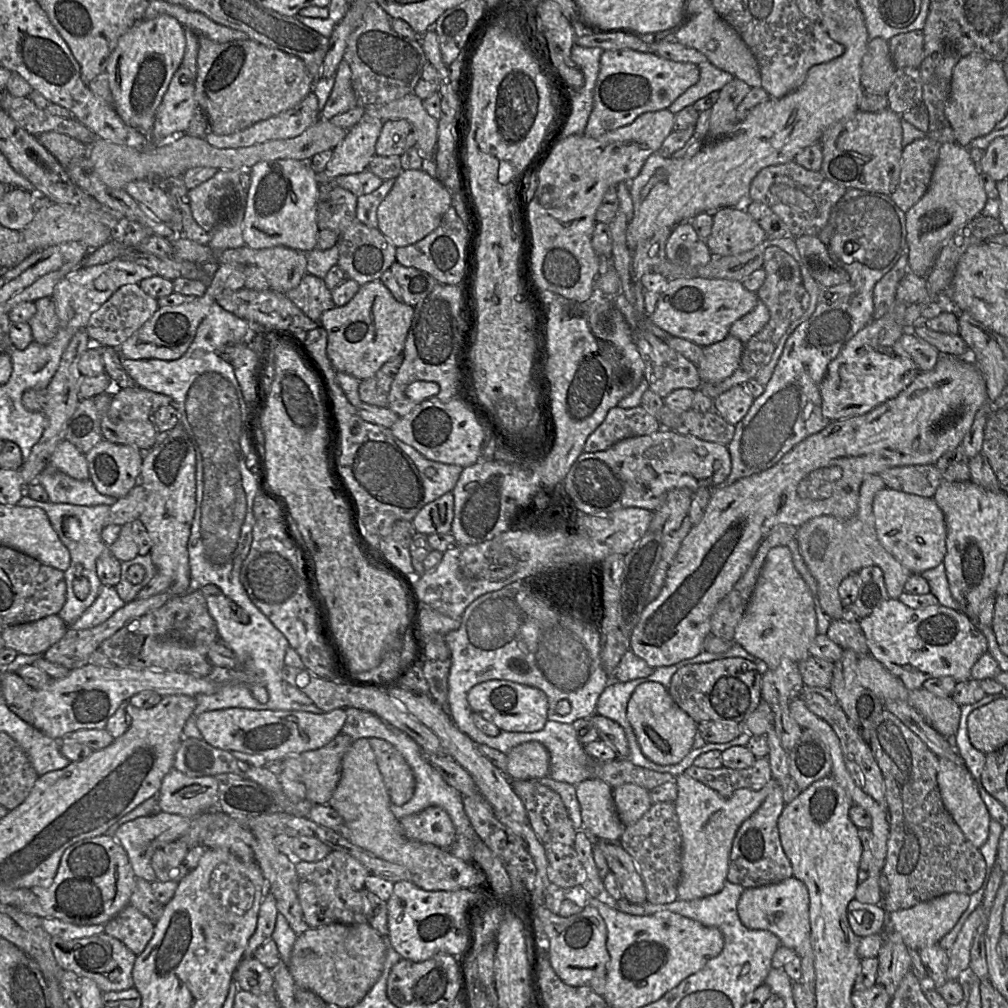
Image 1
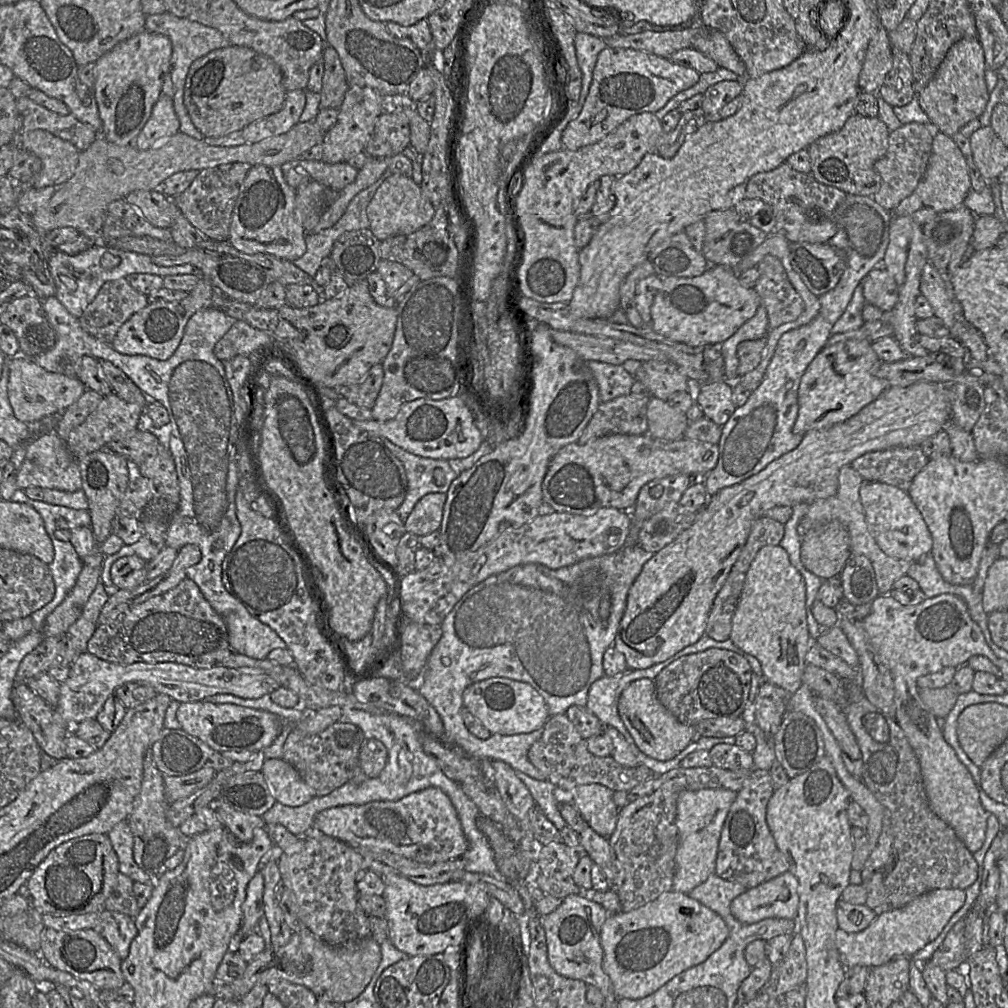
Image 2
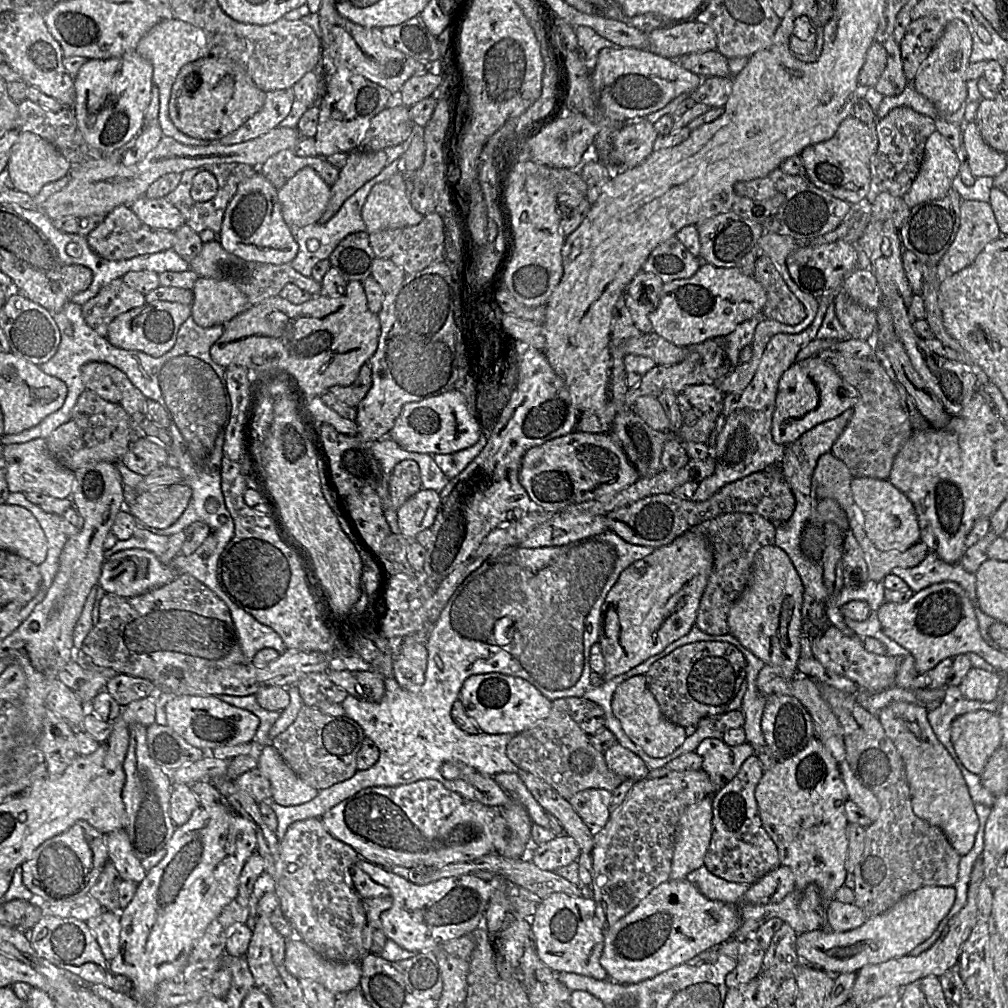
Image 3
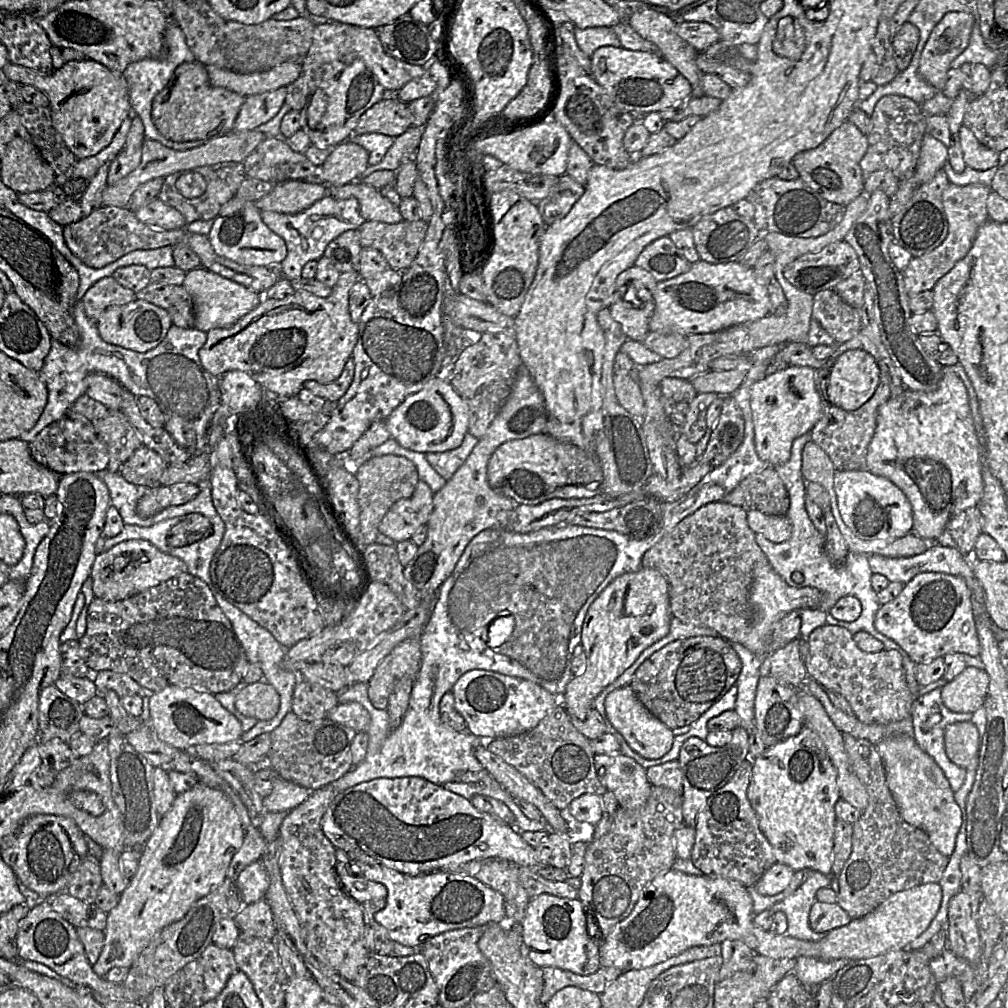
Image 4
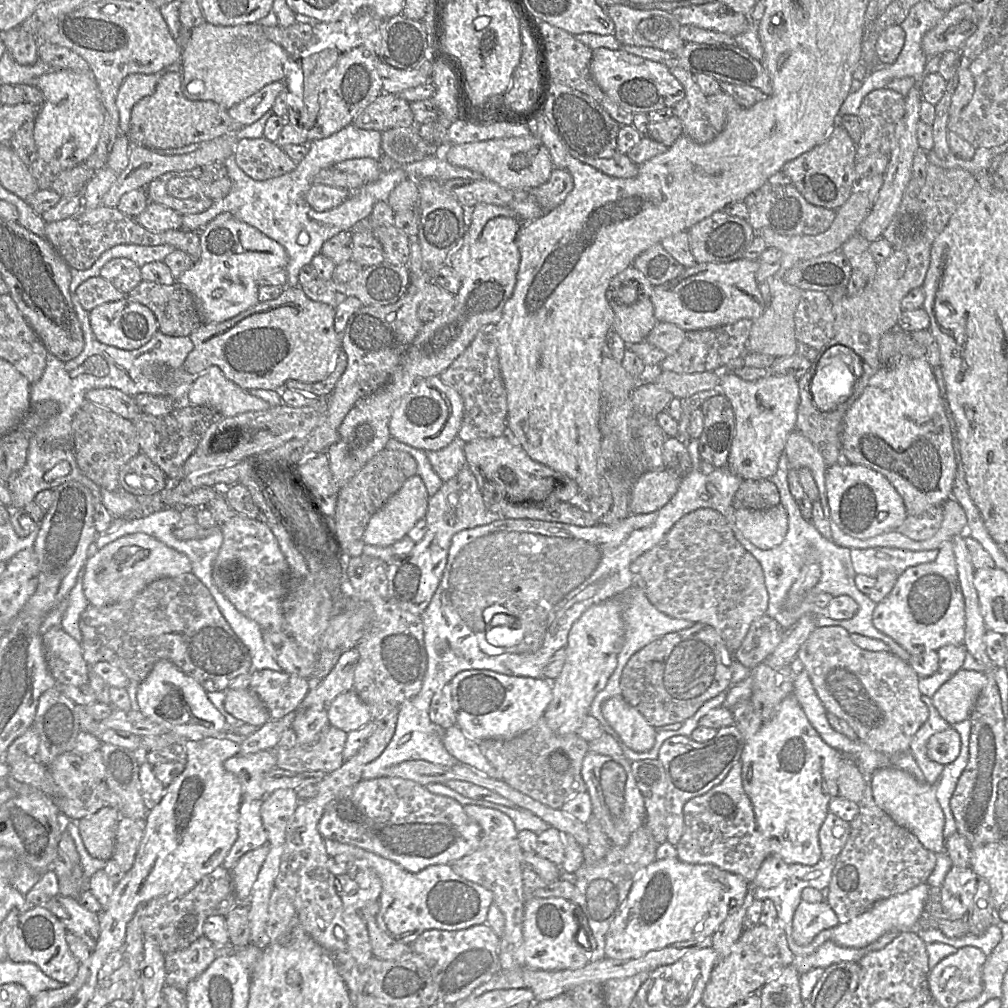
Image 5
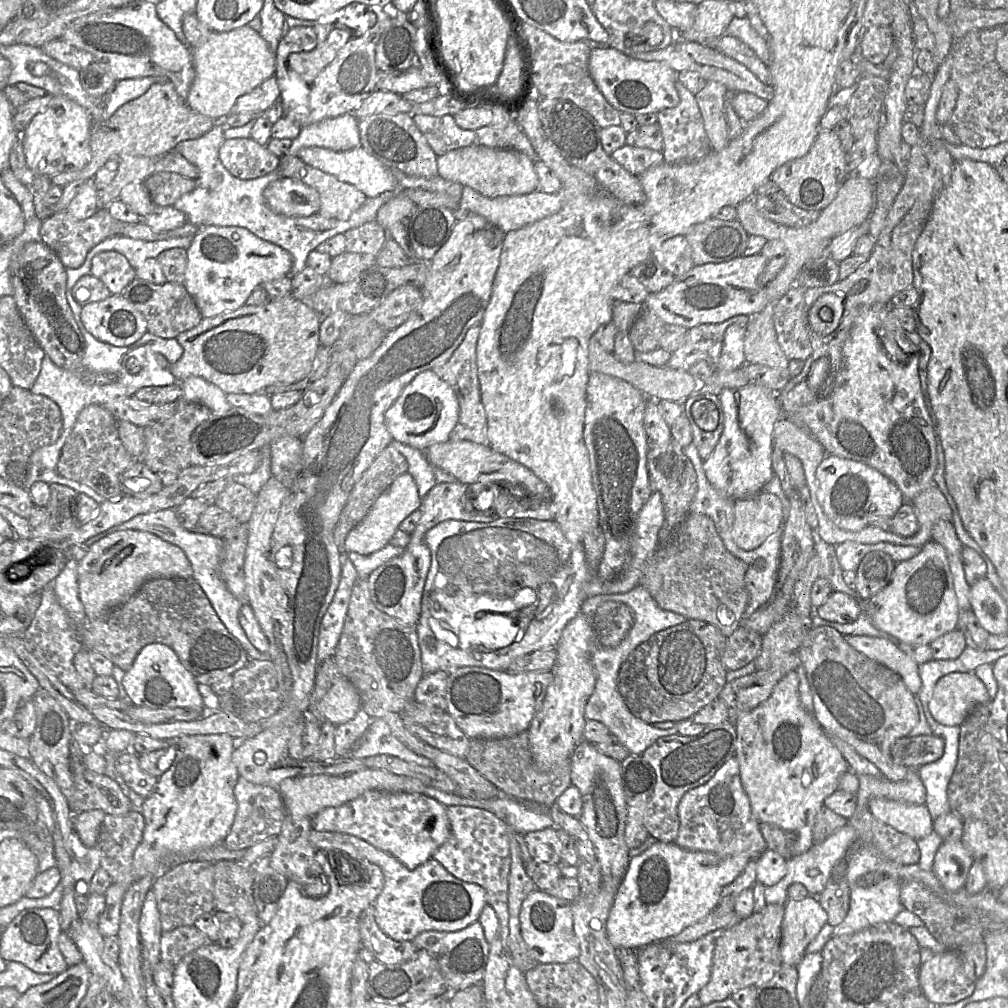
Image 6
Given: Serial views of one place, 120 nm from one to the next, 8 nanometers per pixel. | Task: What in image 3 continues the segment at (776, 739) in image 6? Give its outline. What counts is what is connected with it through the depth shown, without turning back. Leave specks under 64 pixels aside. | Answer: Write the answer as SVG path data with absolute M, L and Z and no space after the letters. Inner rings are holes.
M816 736L810 739L806 747L797 754L782 762L778 762L771 769L765 770L763 776L761 777L759 783L755 788L755 798L757 801L762 825L777 846L780 863L784 866L789 867L794 873L795 889L804 890L809 884L815 884L819 889L819 893L824 906L835 900L835 893L839 887L844 885L847 875L847 871L845 870L845 861L848 851L848 837L846 832L848 820L845 814L845 803L849 799L849 796L846 786L842 780L838 764L833 758L830 751L824 745L824 743Z

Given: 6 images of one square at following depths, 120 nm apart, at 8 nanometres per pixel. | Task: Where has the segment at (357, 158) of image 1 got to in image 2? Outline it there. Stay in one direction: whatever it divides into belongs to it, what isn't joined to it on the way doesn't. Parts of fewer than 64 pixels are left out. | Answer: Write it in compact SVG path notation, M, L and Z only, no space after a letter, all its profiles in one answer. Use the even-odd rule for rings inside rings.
M349 86L344 101L338 109L336 124L325 134L322 161L327 164L347 163L352 157L363 153L382 114L382 97L369 87Z

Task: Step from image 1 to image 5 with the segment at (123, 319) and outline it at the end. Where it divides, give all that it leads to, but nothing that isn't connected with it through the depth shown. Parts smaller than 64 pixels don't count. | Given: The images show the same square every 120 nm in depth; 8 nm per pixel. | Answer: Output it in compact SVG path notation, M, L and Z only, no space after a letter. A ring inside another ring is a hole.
M102 276L90 277L78 286L75 293L83 308L90 312L95 307L127 297Z

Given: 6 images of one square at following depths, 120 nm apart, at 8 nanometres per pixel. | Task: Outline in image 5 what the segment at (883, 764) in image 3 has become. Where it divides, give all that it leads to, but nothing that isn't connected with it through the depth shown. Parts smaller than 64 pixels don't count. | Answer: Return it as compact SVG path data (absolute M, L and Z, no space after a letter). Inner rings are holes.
M866 777L858 814L850 823L846 844L836 858L828 887L821 890L836 913L839 924L848 923L877 901L904 893L926 883L936 865L936 854L927 850L906 828L899 826L874 801L871 777Z

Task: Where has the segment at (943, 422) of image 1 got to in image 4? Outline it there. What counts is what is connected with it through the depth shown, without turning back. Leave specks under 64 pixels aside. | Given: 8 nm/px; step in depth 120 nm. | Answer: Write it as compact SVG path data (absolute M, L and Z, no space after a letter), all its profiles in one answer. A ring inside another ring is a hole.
M641 568L612 581L590 605L584 619L579 643L586 654L585 666L577 670L560 697L568 715L584 720L596 696L645 649L669 633L671 619L669 585L658 571Z

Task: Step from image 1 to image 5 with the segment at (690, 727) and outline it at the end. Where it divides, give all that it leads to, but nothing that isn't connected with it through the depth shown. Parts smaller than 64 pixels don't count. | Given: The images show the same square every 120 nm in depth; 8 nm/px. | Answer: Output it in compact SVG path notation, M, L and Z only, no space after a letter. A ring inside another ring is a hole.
M615 696L602 704L602 713L627 747L635 752L653 748L657 729L622 697Z

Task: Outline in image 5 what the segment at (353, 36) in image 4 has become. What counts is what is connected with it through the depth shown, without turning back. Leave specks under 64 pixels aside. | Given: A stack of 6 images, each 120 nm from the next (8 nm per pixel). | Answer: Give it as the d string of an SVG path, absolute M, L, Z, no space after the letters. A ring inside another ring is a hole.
M384 61L378 62L377 71L382 81L382 93L400 94L401 92L422 85L430 81L421 69L402 70Z

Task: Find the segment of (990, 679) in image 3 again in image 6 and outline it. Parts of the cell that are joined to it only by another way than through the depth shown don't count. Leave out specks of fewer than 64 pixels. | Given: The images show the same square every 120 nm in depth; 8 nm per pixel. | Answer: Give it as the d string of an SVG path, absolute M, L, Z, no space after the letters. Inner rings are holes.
M953 672L937 681L928 709L940 724L960 726L975 706L989 700L985 684L973 672Z

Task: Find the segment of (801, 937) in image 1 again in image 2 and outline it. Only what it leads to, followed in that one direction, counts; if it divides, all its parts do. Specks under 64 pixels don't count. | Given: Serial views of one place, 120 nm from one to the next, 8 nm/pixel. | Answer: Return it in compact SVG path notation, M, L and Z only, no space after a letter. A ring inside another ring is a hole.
M788 870L737 896L731 903L731 913L745 924L767 918L795 920L799 905L798 886L798 879Z

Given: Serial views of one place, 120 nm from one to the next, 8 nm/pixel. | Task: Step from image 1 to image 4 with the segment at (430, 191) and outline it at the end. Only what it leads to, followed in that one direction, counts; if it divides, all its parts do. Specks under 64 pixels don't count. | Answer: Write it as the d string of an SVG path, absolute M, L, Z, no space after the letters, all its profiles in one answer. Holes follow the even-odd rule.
M358 181L342 186L327 187L327 194L339 200L356 198L360 204L360 214L365 221L396 224L404 221L399 207L395 206L380 190Z

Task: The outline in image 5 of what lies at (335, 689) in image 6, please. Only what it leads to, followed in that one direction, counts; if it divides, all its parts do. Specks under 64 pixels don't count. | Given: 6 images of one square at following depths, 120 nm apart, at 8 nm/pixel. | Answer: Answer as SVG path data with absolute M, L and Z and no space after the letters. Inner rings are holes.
M354 690L339 694L327 706L329 725L346 733L358 730L371 722L366 704Z

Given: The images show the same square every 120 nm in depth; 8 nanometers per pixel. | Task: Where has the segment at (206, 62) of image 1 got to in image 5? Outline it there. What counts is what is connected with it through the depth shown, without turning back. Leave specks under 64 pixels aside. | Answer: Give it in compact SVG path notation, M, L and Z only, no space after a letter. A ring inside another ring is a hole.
M179 72L165 73L154 93L139 100L132 108L126 135L131 144L152 150L179 148L192 143L204 143L243 127L228 114L228 109L210 100L189 100L181 89Z

